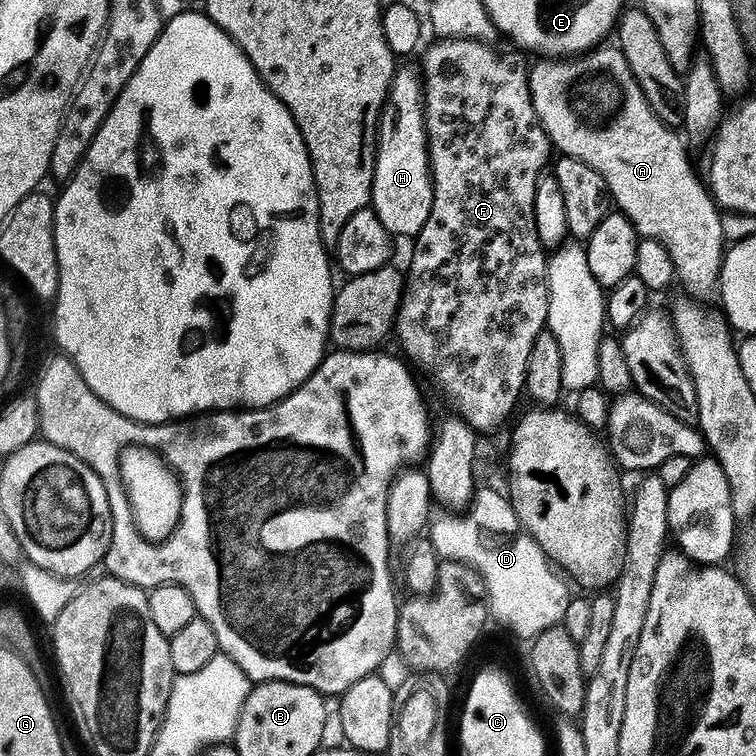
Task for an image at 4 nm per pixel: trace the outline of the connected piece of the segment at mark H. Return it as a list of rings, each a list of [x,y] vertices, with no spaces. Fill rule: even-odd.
[[[397,67],[384,100],[384,108],[380,111],[380,127],[376,130],[376,161],[370,207],[376,213],[378,222],[386,226],[388,235],[393,238],[415,238],[422,226],[426,226],[432,205],[432,167],[428,161],[428,135],[424,129],[424,86],[421,73],[415,67],[412,68]]]

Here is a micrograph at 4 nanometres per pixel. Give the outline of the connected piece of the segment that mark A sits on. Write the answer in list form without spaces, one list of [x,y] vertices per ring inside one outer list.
[[[604,47],[571,58],[537,59],[537,64],[527,69],[528,89],[534,108],[553,149],[560,156],[573,156],[598,170],[608,187],[611,203],[633,224],[637,236],[660,242],[673,260],[675,279],[685,284],[684,292],[702,298],[700,296],[719,285],[720,269],[726,260],[721,209],[705,181],[696,177],[688,161],[689,145],[685,137],[654,114],[642,86],[638,86],[638,78],[634,78],[630,70],[630,62],[626,62],[619,47]]]

